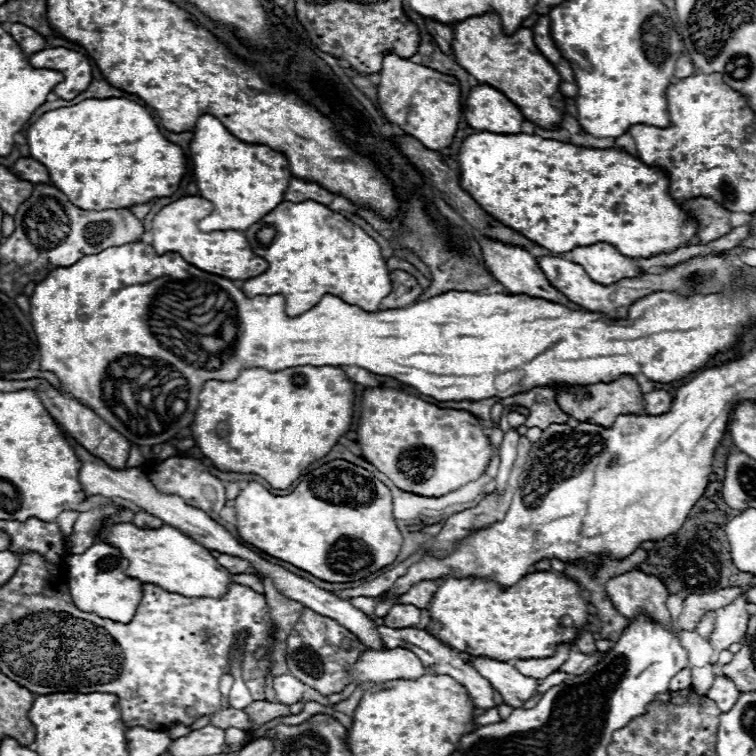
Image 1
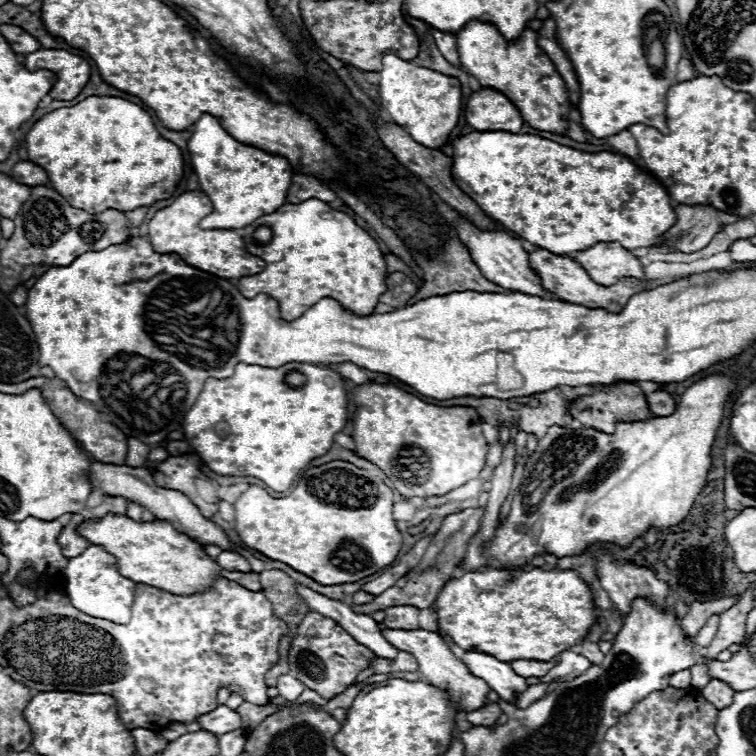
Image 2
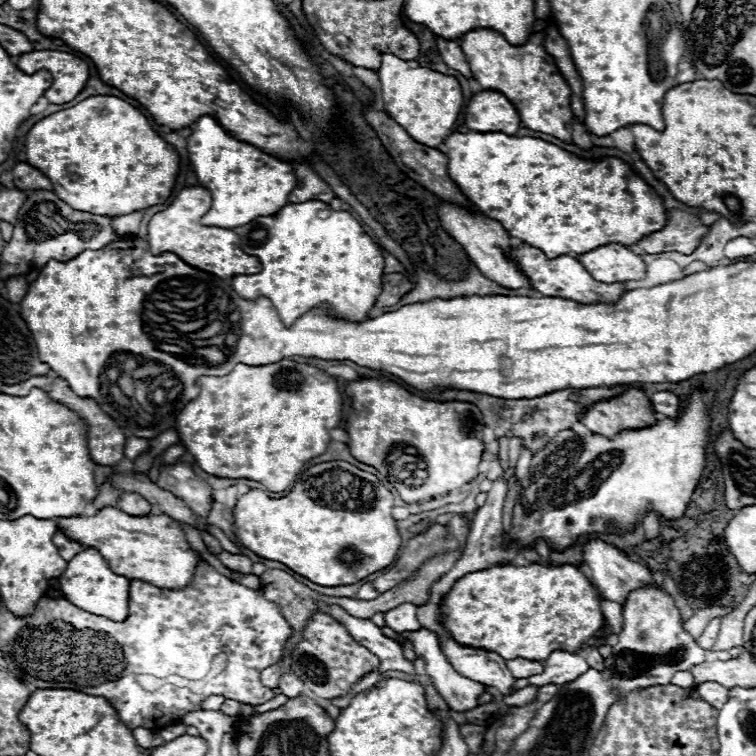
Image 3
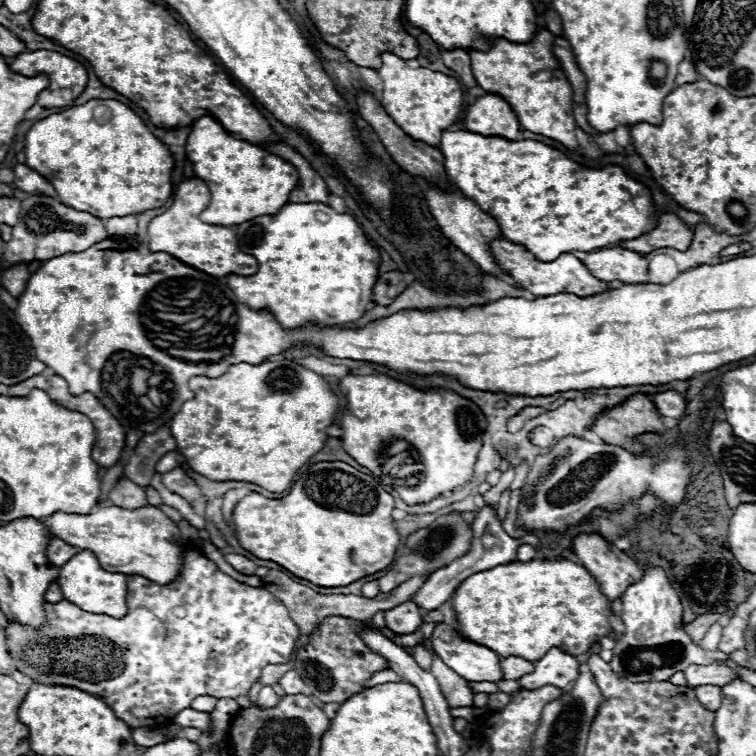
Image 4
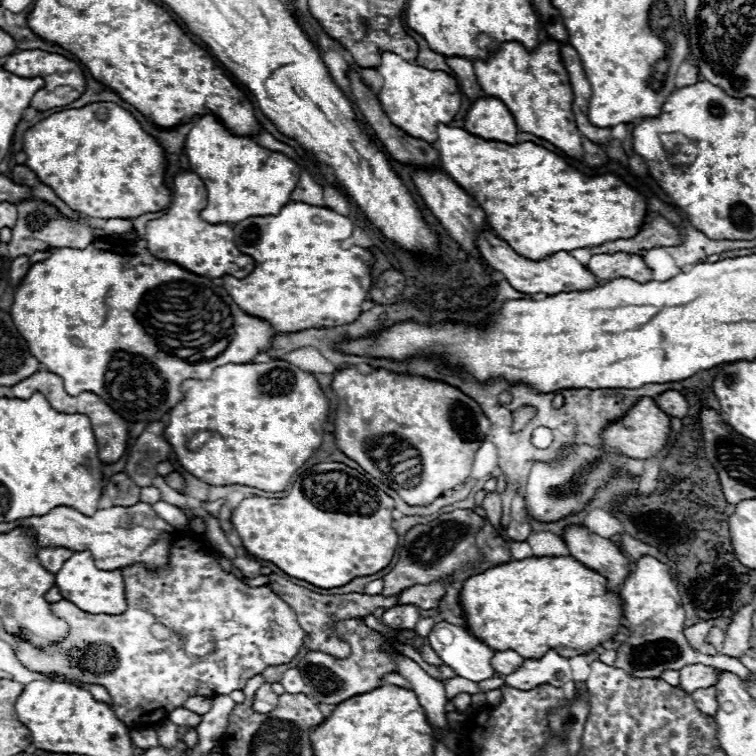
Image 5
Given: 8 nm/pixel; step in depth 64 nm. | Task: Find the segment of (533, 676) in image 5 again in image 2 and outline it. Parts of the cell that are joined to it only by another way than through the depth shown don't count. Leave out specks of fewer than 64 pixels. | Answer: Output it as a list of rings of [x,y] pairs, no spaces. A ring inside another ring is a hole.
[[[564,650],[560,656],[558,656],[558,664],[544,676],[544,678],[538,678],[540,682],[548,682],[548,680],[552,680],[552,678],[562,678],[562,680],[566,680],[566,678],[576,678],[576,676],[580,676],[580,674],[584,674],[590,666],[592,666],[592,662],[588,662],[588,658],[584,658],[582,654],[574,654],[574,652],[570,652],[570,650]]]

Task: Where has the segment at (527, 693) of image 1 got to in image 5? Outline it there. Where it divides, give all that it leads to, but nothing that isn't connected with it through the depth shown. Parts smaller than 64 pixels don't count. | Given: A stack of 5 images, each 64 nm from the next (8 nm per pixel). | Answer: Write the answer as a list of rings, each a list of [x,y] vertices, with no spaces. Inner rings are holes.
[[[438,622],[432,628],[428,642],[440,660],[448,664],[458,676],[472,682],[482,682],[496,676],[496,670],[492,668],[494,650],[476,640],[464,628]]]

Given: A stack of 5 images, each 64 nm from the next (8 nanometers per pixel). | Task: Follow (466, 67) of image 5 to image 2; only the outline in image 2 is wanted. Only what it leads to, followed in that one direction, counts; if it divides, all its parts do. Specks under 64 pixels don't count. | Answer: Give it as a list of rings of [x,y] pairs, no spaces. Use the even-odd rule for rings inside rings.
[[[430,26],[430,34],[436,40],[438,50],[442,52],[442,56],[450,62],[450,64],[458,64],[458,52],[456,52],[456,36],[452,32],[442,32]]]

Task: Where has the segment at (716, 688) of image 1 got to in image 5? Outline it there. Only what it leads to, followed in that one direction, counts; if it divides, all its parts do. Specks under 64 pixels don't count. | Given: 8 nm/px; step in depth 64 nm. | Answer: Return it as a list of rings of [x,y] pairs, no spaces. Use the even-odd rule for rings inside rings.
[[[714,686],[704,688],[704,690],[694,690],[694,692],[692,692],[692,698],[694,698],[696,706],[698,706],[704,714],[716,716],[716,712],[718,712],[718,694],[716,694],[716,688],[714,688]]]

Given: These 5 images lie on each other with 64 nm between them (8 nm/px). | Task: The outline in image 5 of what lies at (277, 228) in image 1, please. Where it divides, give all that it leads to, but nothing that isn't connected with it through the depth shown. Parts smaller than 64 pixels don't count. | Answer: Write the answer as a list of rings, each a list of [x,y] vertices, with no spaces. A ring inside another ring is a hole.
[[[288,202],[276,216],[246,218],[232,226],[238,250],[252,256],[256,262],[254,272],[242,280],[224,276],[224,288],[246,314],[268,320],[278,334],[294,334],[306,328],[342,326],[354,322],[362,314],[362,302],[372,286],[372,266],[376,258],[368,248],[346,246],[346,240],[354,232],[354,224],[348,216],[324,206]]]

